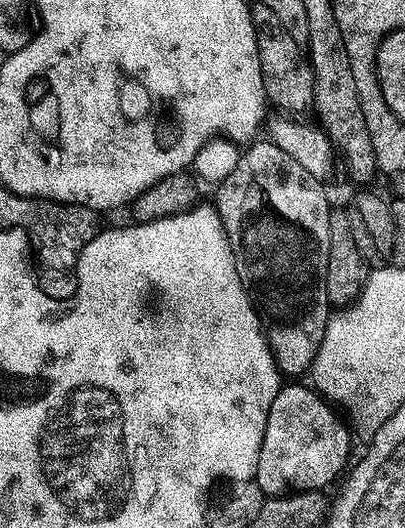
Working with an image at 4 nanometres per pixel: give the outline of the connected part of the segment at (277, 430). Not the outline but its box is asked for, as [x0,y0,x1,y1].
[255,381,350,497]

